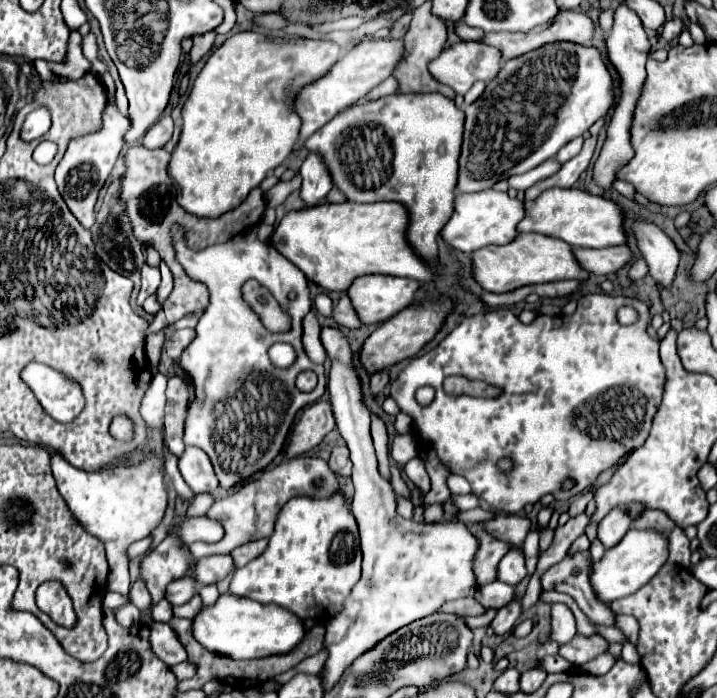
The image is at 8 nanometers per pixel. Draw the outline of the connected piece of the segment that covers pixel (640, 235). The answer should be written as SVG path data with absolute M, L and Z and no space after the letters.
M637 222L633 226L633 232L637 246L643 252L645 262L649 264L649 274L657 284L671 288L679 266L679 252L671 238L661 228L649 222Z

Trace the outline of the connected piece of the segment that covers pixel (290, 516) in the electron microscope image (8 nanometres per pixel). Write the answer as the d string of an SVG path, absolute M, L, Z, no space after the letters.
M341 496L327 500L293 498L281 510L267 550L233 572L231 592L259 604L279 604L299 618L327 620L341 612L353 584L361 578L357 522Z

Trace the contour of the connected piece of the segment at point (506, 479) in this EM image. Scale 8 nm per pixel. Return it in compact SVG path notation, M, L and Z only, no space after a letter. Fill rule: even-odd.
M587 294L587 296L581 296L579 298L579 306L577 306L577 310L575 310L573 316L543 316L543 314L539 314L531 324L523 324L507 308L481 312L481 314L475 314L475 316L465 318L445 340L439 342L437 348L433 348L433 350L425 352L423 356L411 360L409 366L391 384L391 398L399 404L401 412L405 412L405 414L409 414L413 418L417 440L423 446L433 448L437 452L439 460L443 462L443 466L447 466L451 474L459 474L459 476L467 478L467 482L473 488L473 494L479 500L483 500L485 504L493 506L493 510L499 510L499 512L505 512L505 514L517 514L517 512L523 510L525 504L539 502L545 494L555 494L557 490L559 490L559 500L567 500L567 498L573 498L575 494L581 494L587 488L591 488L593 482L597 480L597 476L603 470L607 470L609 466L613 466L625 452L629 452L633 448L639 448L645 442L645 438L649 436L649 428L651 428L653 416L655 416L655 412L657 412L657 408L661 404L663 382L665 382L665 368L663 368L663 364L659 360L659 342L653 340L647 334L649 322L651 322L651 312L649 312L649 306L645 302L641 302L637 298L611 296L611 294ZM621 306L633 306L639 312L639 322L635 322L631 326L621 326L617 322L617 318L615 318L617 308L621 308ZM447 376L463 376L463 378L471 378L471 380L483 380L487 384L501 386L503 388L503 394L499 398L475 398L475 396L469 396L469 394L459 394L459 396L447 394L443 390L443 380ZM421 386L433 386L435 388L435 400L429 406L421 406L415 400L415 390L421 388ZM501 458L509 458L513 462L511 470L503 472L503 470L497 468L497 462ZM567 478L573 478L575 480L575 486L569 488L569 490L563 490L563 482Z

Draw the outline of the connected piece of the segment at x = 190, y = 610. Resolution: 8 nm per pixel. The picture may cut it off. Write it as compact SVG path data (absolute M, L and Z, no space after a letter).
M195 596L193 602L187 602L187 604L181 606L173 606L173 614L179 616L179 618L193 618L197 616L197 612L201 612L203 608L203 602Z

